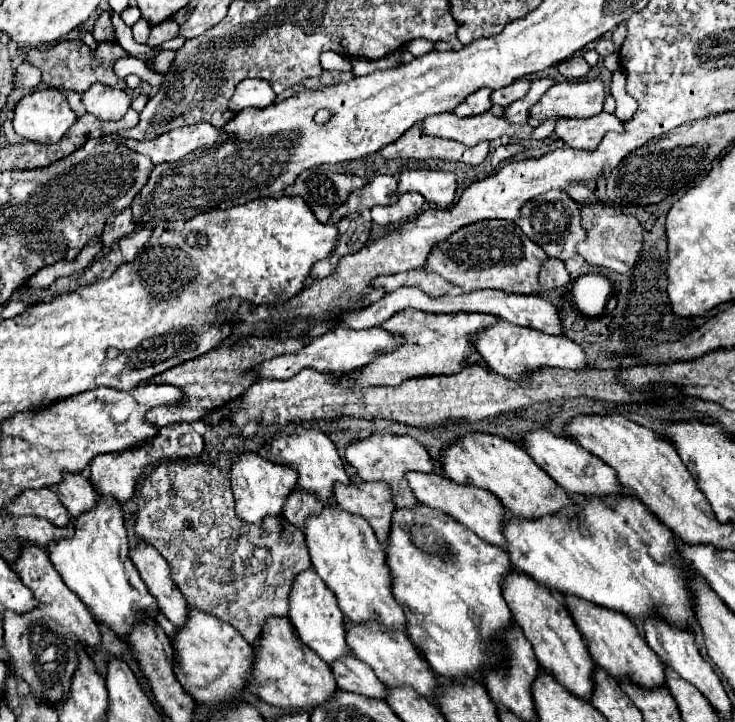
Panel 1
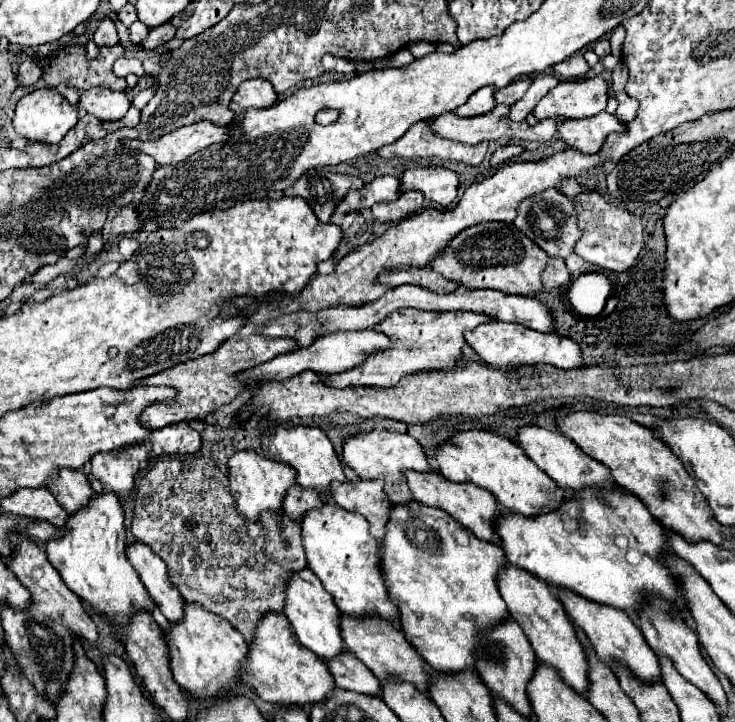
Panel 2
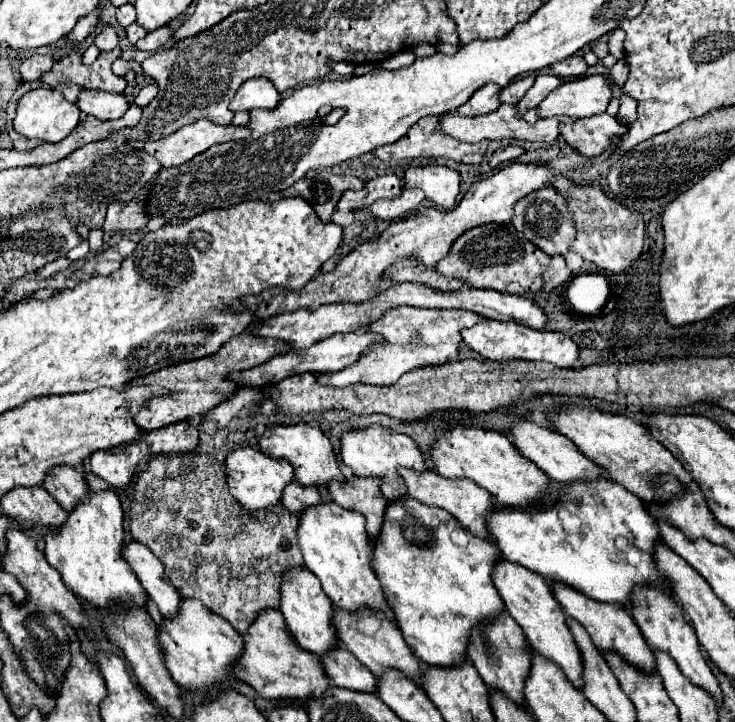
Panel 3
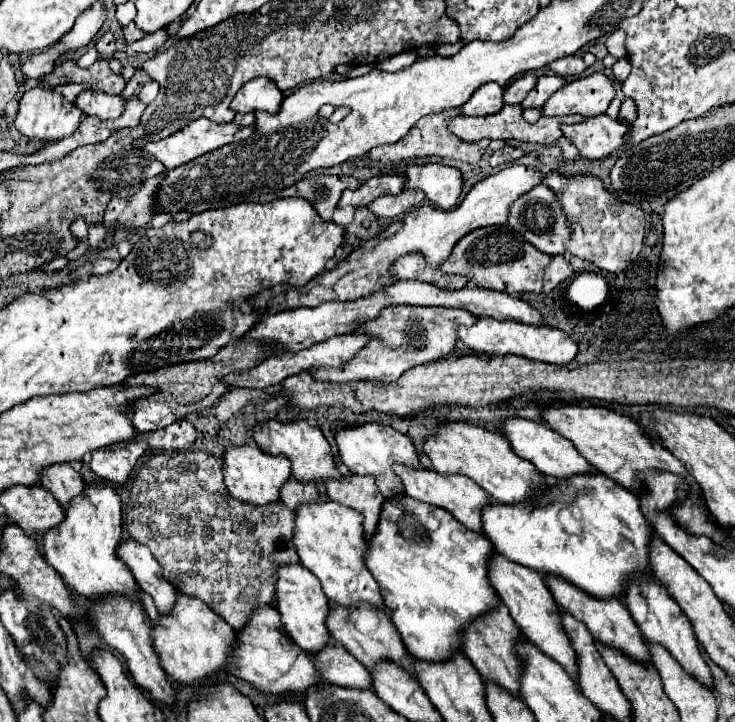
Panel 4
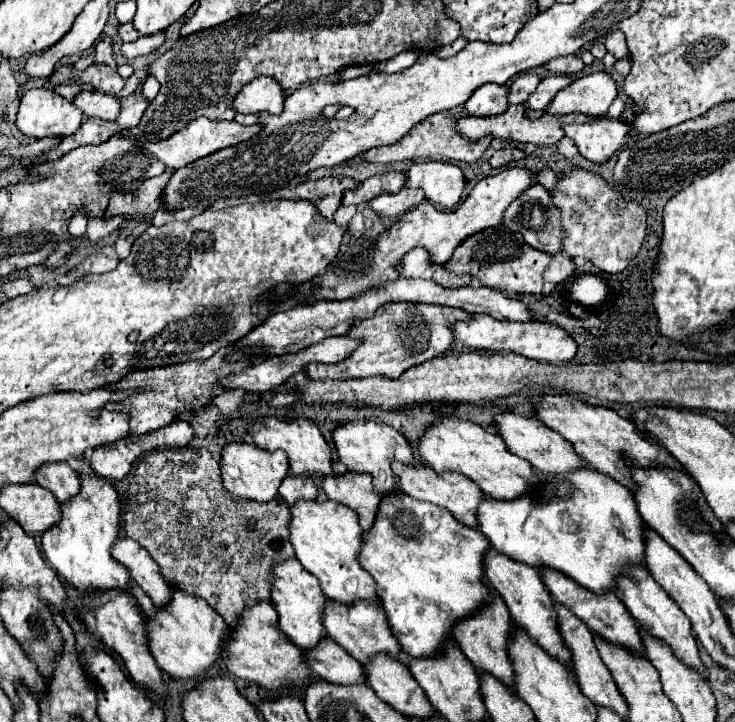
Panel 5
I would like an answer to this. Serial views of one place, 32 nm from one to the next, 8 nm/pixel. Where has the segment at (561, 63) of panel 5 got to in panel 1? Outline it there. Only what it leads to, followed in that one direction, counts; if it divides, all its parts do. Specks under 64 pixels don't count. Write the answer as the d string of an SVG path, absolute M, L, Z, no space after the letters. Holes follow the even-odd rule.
M572 56L572 60L564 60L564 64L558 64L558 72L568 80L582 80L588 70L590 66L582 56Z

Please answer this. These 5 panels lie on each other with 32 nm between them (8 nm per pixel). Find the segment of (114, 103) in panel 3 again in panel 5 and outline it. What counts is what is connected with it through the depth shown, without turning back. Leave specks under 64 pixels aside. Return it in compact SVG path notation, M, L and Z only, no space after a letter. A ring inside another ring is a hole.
M82 90L74 104L86 114L86 116L98 116L102 120L116 120L120 114L120 98L104 94L100 90Z

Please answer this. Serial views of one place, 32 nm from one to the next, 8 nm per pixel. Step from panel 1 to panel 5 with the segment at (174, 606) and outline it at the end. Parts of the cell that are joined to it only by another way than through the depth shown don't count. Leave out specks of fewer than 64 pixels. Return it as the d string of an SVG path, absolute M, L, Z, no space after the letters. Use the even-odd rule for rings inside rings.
M120 538L112 548L112 556L130 570L132 580L152 598L156 608L166 608L170 604L172 588L160 576L160 566L152 560L150 552L144 552L132 538Z

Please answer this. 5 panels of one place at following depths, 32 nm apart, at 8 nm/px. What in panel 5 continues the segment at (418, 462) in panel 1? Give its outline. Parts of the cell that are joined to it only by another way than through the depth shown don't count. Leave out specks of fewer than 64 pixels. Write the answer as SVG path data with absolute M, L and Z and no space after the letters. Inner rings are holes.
M378 420L346 422L332 432L332 438L334 438L336 450L338 450L340 462L344 462L350 472L370 474L372 480L374 480L374 486L380 494L400 490L400 484L398 484L392 468L390 468L392 460L398 460L398 462L404 462L404 464L414 464L414 450L410 446L410 442L406 440L406 436L402 436L392 426L388 426L384 422L378 422Z

